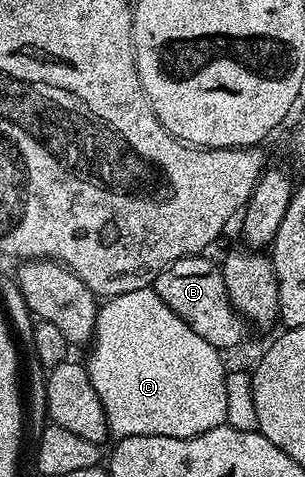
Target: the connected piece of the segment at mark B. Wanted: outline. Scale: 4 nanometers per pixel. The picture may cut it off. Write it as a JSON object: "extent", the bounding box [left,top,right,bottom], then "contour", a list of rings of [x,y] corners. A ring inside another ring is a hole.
{"extent":[151,254,246,349],"contour":[[[204,254],[188,255],[182,259],[177,259],[168,267],[163,269],[157,275],[151,284],[151,290],[156,293],[159,298],[166,303],[172,311],[179,317],[183,317],[183,321],[187,321],[187,325],[191,325],[191,329],[195,329],[195,333],[199,333],[199,337],[203,337],[203,341],[207,341],[212,347],[218,349],[226,349],[225,347],[237,347],[241,343],[241,338],[245,335],[246,320],[237,314],[237,310],[231,305],[231,301],[227,297],[227,285],[221,276],[220,266],[211,260],[205,259]]]}

